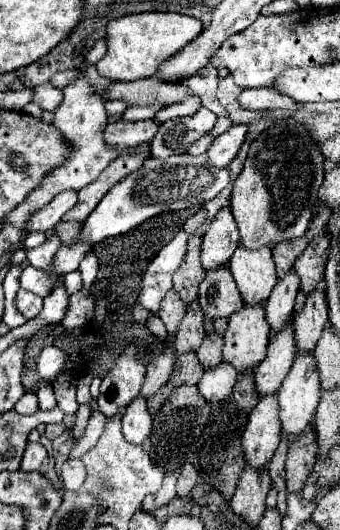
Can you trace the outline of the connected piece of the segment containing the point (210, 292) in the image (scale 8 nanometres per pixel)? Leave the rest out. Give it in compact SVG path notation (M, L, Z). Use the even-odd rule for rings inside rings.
M226 265L226 269L216 269L216 273L206 273L198 289L198 301L208 319L230 317L242 307L242 295L238 285Z

